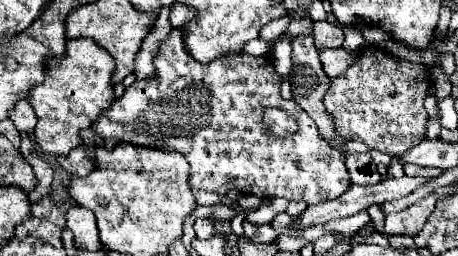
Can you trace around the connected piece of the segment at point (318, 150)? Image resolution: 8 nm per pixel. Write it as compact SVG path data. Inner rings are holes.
M172 28L172 32L160 42L156 58L154 58L154 76L148 80L136 80L132 86L128 86L124 90L124 96L120 100L114 100L110 110L106 110L98 122L92 126L94 132L98 132L102 138L112 138L112 140L120 140L120 142L128 142L128 144L136 144L136 146L146 146L146 148L154 148L154 150L164 150L164 152L182 152L184 158L190 164L190 186L200 188L200 190L208 190L208 192L216 192L216 194L226 194L226 190L230 188L238 188L242 194L252 194L258 198L286 198L286 200L296 200L296 202L306 202L306 204L318 204L324 200L334 200L338 196L342 196L350 186L350 174L344 166L344 154L340 154L338 150L330 148L322 136L318 136L318 128L314 124L314 120L294 102L294 100L284 100L280 96L280 84L282 84L282 76L274 70L270 58L266 56L250 56L244 52L230 52L224 58L212 60L208 64L198 64L192 56L188 56L184 44L182 44L182 30L180 28ZM268 106L276 106L276 108L286 108L296 120L298 120L298 132L294 136L290 136L288 140L270 140L270 136L266 136L266 132L262 132L262 108Z

